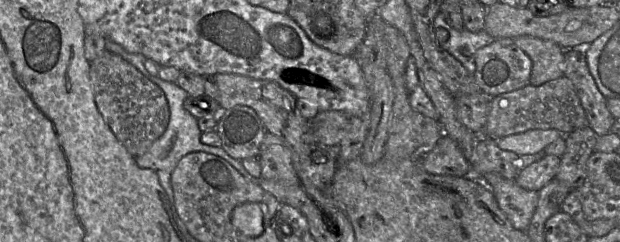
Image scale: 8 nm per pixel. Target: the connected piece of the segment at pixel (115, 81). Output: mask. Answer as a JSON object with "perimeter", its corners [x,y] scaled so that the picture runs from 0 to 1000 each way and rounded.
{"perimeter":[[[173,207],[145,256],[144,314],[155,438],[187,574],[211,649],[234,636],[266,545],[273,504],[273,438],[261,368],[198,240]]]}

